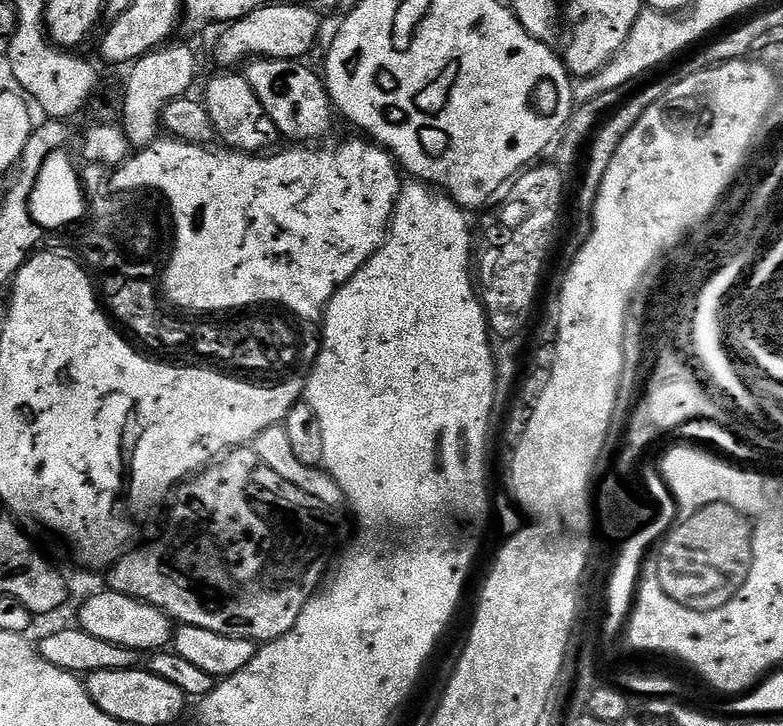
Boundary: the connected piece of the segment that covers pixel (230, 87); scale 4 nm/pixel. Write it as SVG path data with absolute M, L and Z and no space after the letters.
M224 70L221 72L224 73L214 77L205 86L204 96L202 95L202 102L208 107L208 113L216 127L217 137L227 147L238 152L260 154L271 149L273 147L271 144L278 140L278 133L270 114L266 114L262 102L258 102L250 82L243 74L236 73L235 76L232 73L235 71Z

